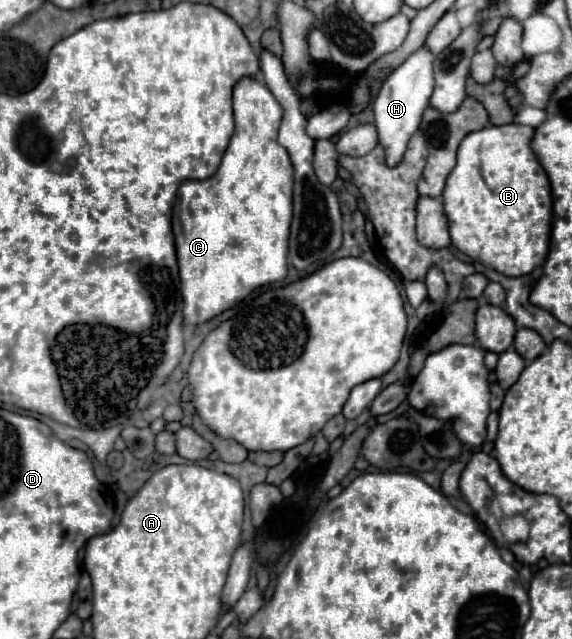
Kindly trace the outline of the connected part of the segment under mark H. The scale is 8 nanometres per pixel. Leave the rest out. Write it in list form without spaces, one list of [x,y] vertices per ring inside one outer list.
[[[425,48],[413,52],[395,72],[387,76],[377,98],[373,100],[373,124],[377,128],[379,146],[385,152],[385,164],[395,166],[403,160],[409,138],[419,130],[421,116],[429,106],[433,92],[433,54]]]

